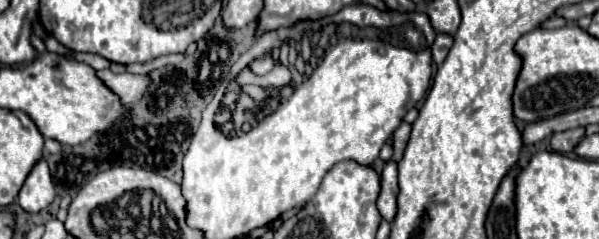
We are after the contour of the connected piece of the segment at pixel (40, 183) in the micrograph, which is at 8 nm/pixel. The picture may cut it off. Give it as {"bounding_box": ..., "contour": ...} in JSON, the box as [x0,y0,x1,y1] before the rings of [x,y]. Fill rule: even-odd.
{"bounding_box":[18,159,54,213],"contour":[[[40,159],[28,173],[28,177],[18,193],[18,203],[22,205],[22,209],[26,209],[30,213],[38,213],[38,211],[46,209],[52,203],[52,199],[54,199],[52,177],[50,177],[46,161]]]}

